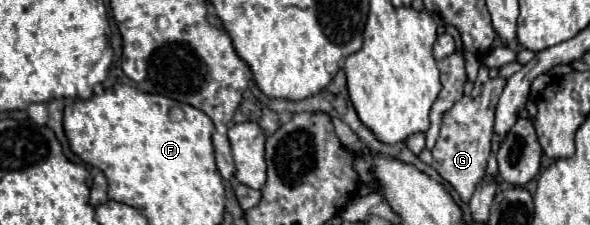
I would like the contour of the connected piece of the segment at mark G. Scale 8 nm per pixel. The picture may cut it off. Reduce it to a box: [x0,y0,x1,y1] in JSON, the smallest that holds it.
[433,66,507,202]

